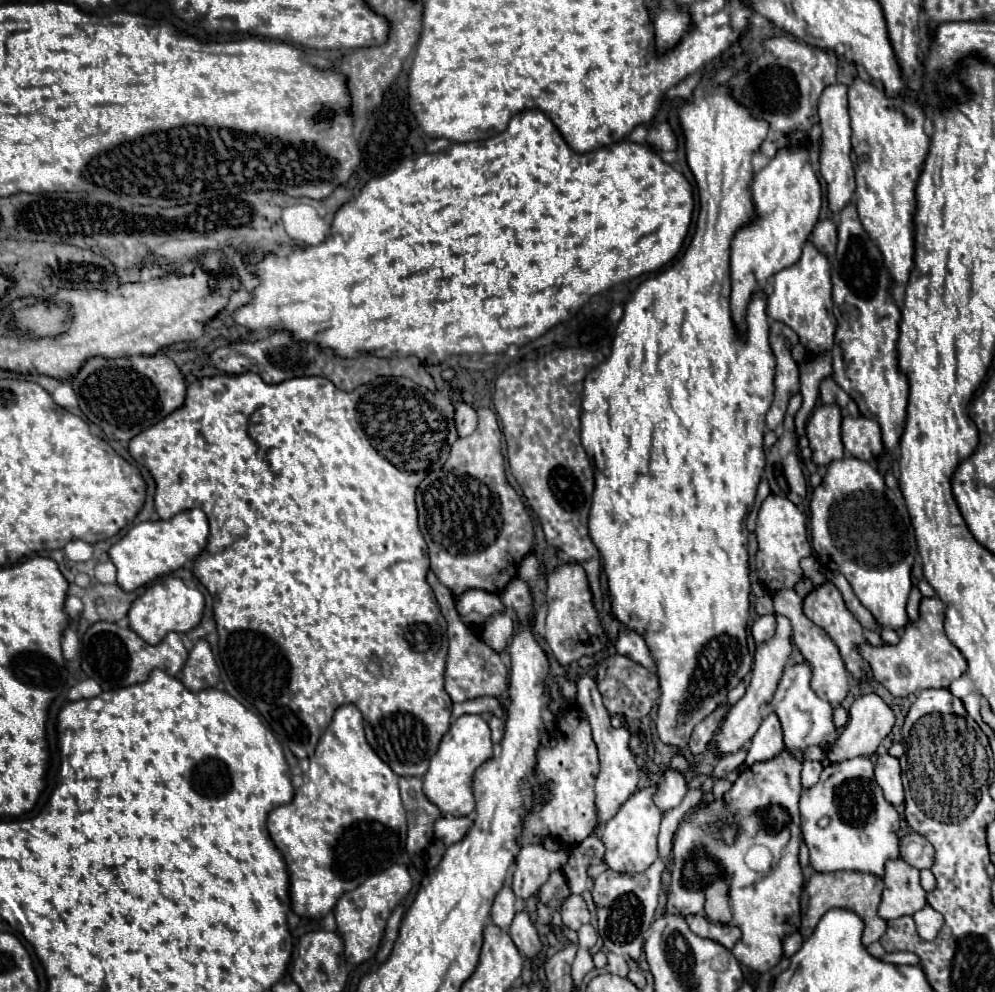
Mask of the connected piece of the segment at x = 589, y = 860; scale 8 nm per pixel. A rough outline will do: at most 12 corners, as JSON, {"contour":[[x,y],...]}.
{"contour":[[591,832],[563,866],[571,893],[593,888],[591,866],[603,864],[605,844]]}

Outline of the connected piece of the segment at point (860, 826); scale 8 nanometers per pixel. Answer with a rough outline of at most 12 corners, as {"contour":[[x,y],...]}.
{"contour":[[869,758],[801,792],[815,872],[883,876],[899,814]]}

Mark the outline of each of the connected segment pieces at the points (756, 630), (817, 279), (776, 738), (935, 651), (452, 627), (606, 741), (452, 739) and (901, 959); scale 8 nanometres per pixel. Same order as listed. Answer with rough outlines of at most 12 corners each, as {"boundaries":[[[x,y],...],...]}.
{"boundaries":[[[775,616],[757,618],[751,634],[757,646],[775,634]],[[811,242],[775,274],[767,316],[833,348],[829,262]],[[771,712],[751,740],[745,764],[775,758],[783,728]],[[923,598],[899,644],[861,646],[899,698],[949,688],[967,670],[945,604]],[[429,570],[447,620],[445,690],[453,702],[499,698],[507,668],[455,610]],[[591,676],[577,680],[601,770],[597,826],[637,792],[639,766],[629,730],[613,730]],[[459,716],[423,780],[451,816],[475,810],[471,778],[493,756],[481,716]],[[889,952],[881,958],[891,964],[917,964],[913,952]]]}

